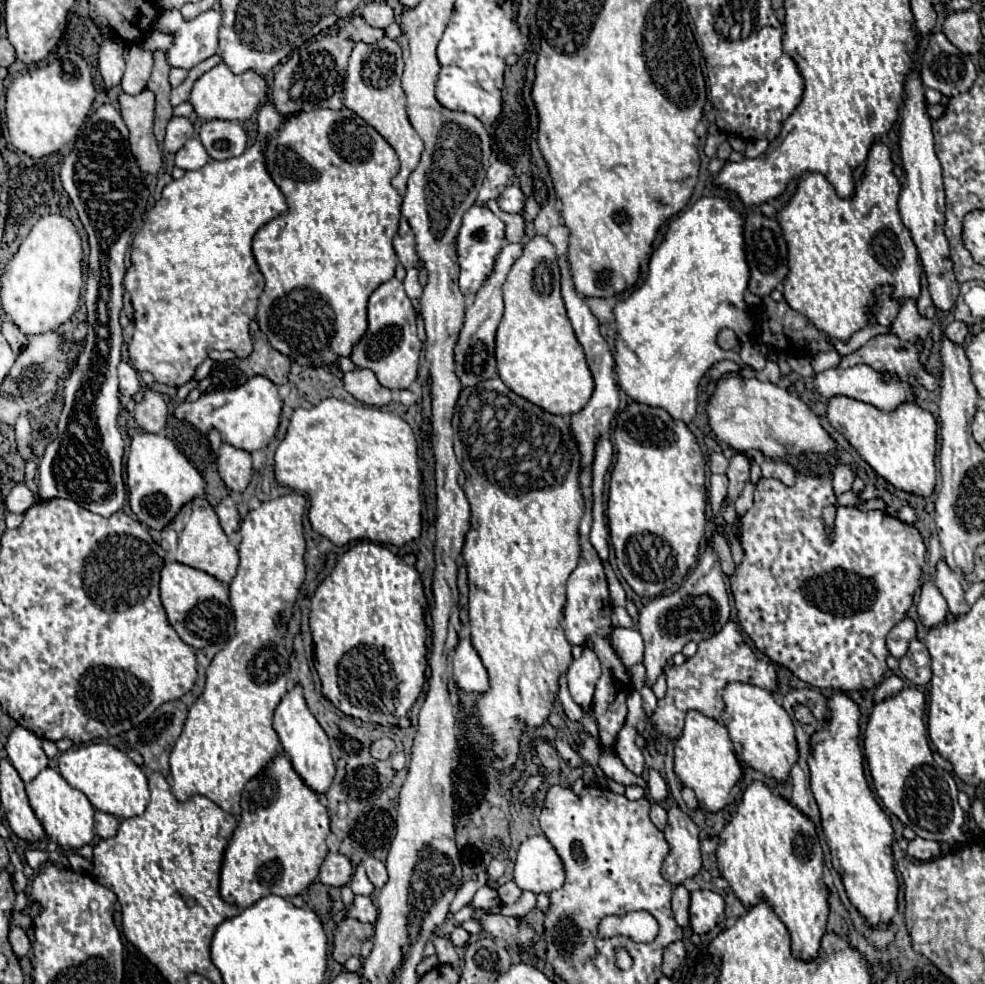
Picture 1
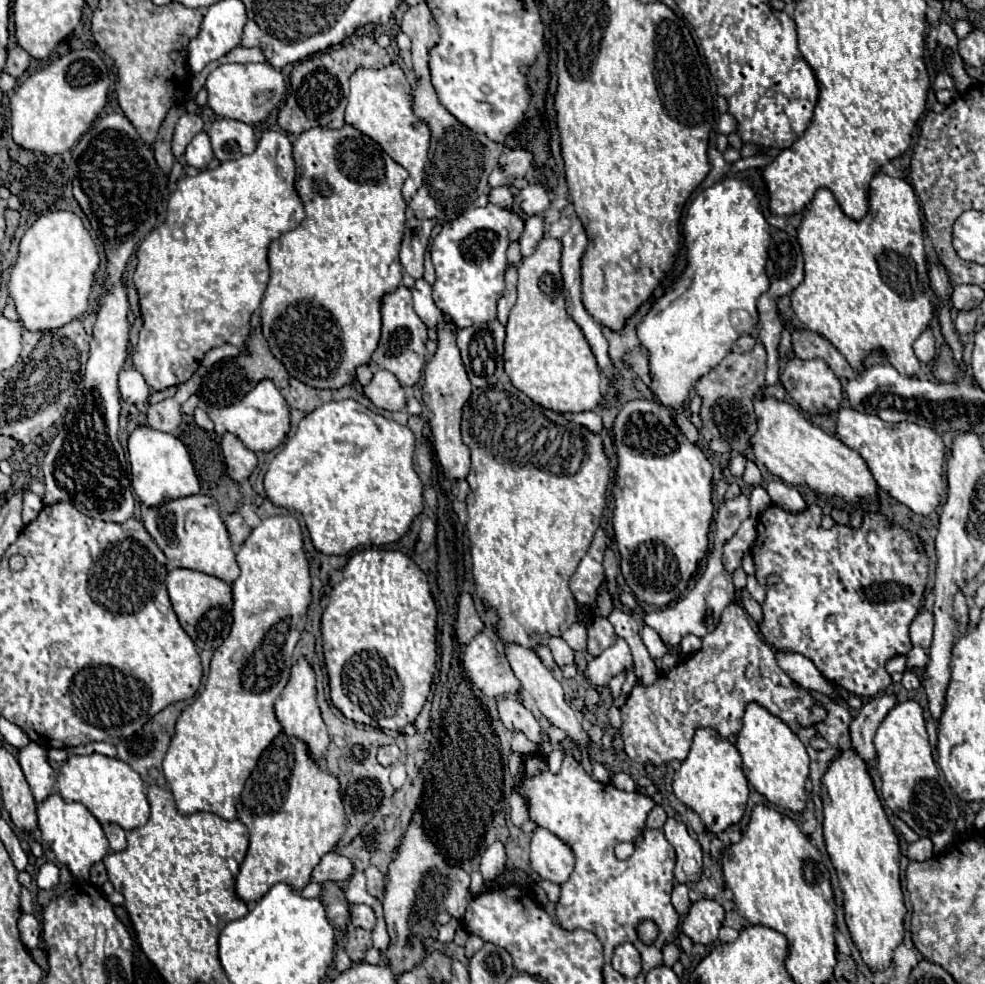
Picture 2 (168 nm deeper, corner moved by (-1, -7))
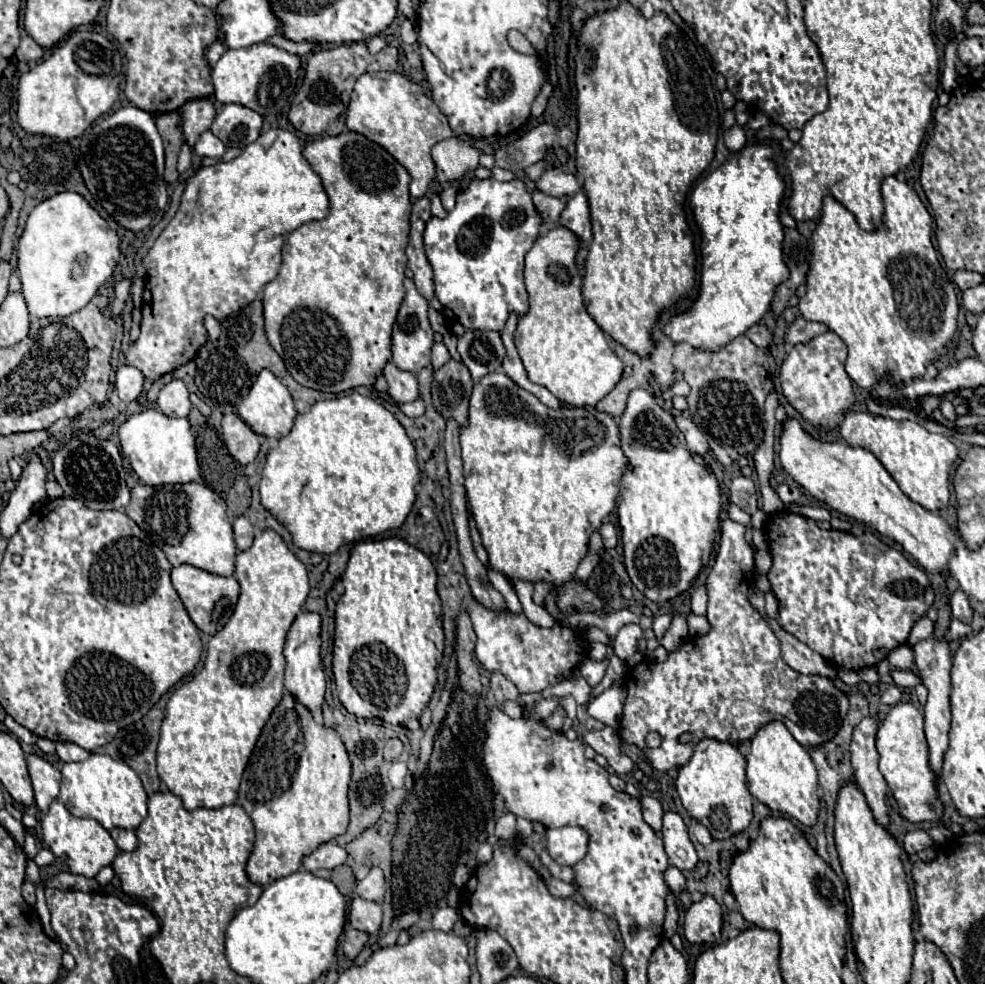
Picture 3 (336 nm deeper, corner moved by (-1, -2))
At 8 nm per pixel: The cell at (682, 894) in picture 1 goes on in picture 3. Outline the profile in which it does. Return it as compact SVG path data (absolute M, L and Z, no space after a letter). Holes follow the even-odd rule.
M668 867L666 873L664 873L664 879L666 879L666 883L668 883L668 887L672 889L674 895L680 895L686 889L686 879L684 879L682 871L676 869L676 867Z

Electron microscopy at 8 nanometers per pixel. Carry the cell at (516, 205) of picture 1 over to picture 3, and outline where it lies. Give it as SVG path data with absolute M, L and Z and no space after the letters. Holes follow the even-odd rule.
M548 169L544 175L534 183L538 191L550 195L550 197L564 197L578 191L578 181L570 173L562 173L560 169Z

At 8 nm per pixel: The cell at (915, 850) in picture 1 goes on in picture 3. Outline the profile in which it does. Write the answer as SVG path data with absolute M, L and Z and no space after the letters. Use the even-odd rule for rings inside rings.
M922 829L912 831L912 833L908 833L904 837L904 849L906 849L908 855L914 855L914 853L918 853L924 847L930 847L930 845L932 845L932 837L926 831L922 831Z

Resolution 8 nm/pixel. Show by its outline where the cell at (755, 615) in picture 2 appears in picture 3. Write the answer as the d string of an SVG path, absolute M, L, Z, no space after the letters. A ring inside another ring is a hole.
M766 617L766 623L768 623L768 627L774 631L774 635L780 641L780 653L782 653L782 659L784 659L786 665L790 665L794 671L798 671L802 675L822 675L822 677L826 677L826 679L836 683L838 673L836 673L836 669L832 669L822 659L822 655L812 651L808 645L802 645L794 635L786 633L778 625L776 619Z

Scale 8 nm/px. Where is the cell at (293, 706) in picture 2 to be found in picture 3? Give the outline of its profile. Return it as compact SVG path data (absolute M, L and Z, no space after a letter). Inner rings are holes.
M302 611L296 617L296 621L292 623L292 627L288 631L288 637L286 637L284 657L286 657L284 689L298 703L302 703L312 715L318 715L322 711L324 691L326 691L326 681L324 681L324 671L322 671L322 659L320 659L320 615Z

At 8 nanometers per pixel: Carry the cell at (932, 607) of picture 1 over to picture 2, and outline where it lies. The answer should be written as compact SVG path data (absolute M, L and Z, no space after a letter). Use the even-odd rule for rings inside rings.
M922 610L916 620L910 626L910 642L912 646L928 648L932 642L932 630L934 630L934 614Z

